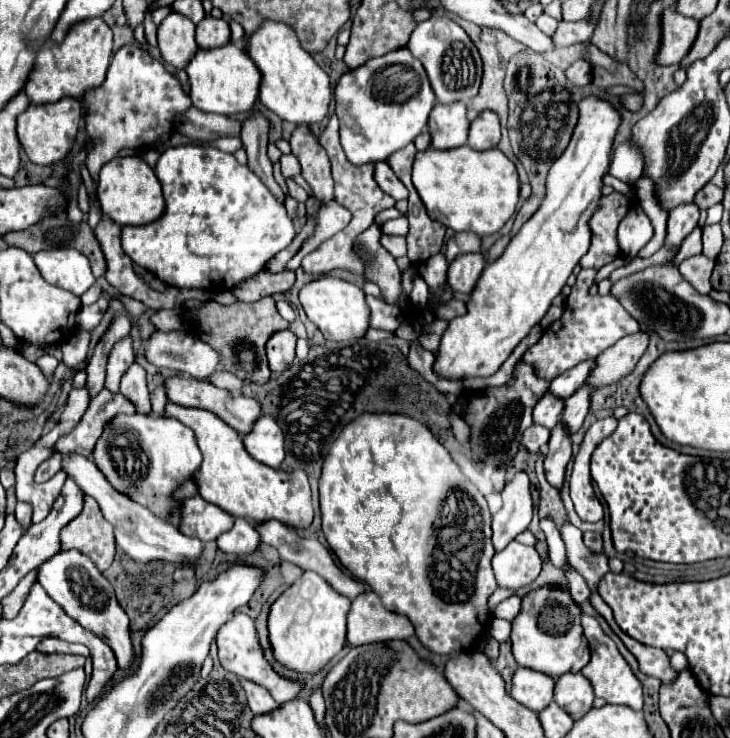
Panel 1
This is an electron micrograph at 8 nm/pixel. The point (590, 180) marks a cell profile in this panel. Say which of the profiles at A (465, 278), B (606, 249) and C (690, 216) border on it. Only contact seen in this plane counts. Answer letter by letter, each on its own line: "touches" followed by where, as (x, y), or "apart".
A: touches (476, 280)
B: touches (590, 230)
C: apart

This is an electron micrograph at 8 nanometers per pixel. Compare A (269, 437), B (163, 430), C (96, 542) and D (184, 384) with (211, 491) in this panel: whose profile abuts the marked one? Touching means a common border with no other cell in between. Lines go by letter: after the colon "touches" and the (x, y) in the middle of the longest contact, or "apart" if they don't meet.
A: touches (254, 458)
B: touches (195, 440)
C: apart
D: touches (211, 412)

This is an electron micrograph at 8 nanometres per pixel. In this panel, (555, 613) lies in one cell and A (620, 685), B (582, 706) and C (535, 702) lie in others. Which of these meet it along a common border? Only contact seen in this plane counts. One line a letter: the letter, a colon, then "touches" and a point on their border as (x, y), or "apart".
A: touches (586, 641)
B: touches (566, 672)
C: touches (538, 671)

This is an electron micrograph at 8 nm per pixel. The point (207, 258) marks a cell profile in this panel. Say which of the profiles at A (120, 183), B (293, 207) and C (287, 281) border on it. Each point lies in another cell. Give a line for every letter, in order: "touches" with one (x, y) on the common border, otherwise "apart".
A: touches (162, 199)
B: touches (286, 211)
C: touches (247, 279)

